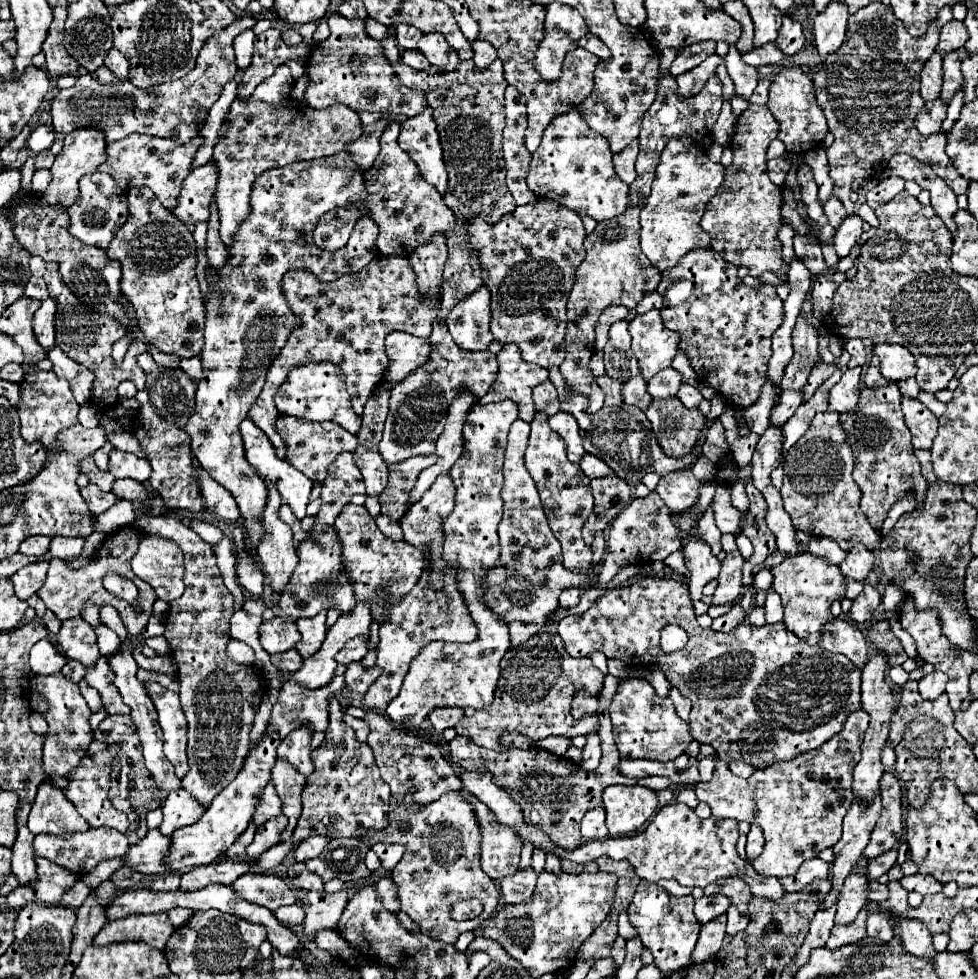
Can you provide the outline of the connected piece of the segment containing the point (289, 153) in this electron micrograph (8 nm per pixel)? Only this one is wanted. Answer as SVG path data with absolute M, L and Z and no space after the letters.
M236 99L230 107L228 127L222 127L228 133L224 137L218 137L218 143L214 147L214 161L216 161L218 173L220 173L218 187L216 187L216 203L218 203L218 211L220 211L220 237L226 243L226 247L232 245L232 237L234 237L240 221L244 221L250 213L250 205L248 205L250 187L262 171L272 169L272 167L284 167L294 161L318 159L318 157L328 157L328 155L340 153L346 149L346 145L350 145L362 133L362 123L360 123L358 113L342 103L332 103L328 109L322 109L322 111L314 111L314 109L306 107L306 111L300 109L294 119L284 119L284 115L290 115L290 109L266 105L264 101L246 103L246 101Z

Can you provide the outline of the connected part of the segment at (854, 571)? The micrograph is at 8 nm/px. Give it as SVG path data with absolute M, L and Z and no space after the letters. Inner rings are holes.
M854 545L848 551L848 557L840 563L842 575L852 577L856 581L862 581L870 573L872 567L874 567L874 553L866 549L864 545Z

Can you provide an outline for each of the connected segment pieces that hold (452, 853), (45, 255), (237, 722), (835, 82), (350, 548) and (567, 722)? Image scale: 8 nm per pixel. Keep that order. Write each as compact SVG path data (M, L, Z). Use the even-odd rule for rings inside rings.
M448 791L448 793L444 793L444 797L440 797L440 799L436 799L436 801L432 801L432 805L414 805L414 807L404 807L404 805L400 805L400 801L396 801L396 797L390 797L390 807L388 807L388 827L386 829L382 829L380 833L372 833L372 831L368 831L364 837L360 837L366 845L374 845L374 843L378 843L378 841L382 841L382 843L400 843L400 845L406 845L406 851L404 851L404 857L402 857L402 861L396 865L396 869L394 869L394 883L398 885L398 899L402 901L400 903L400 909L414 921L414 923L418 923L418 927L420 927L420 931L424 933L424 935L428 935L428 937L432 937L432 939L436 939L436 941L442 941L442 943L456 943L456 939L460 937L460 933L464 933L464 931L474 931L474 929L478 929L486 919L490 919L492 915L494 915L494 911L496 911L496 907L498 907L498 903L500 903L500 891L498 891L498 887L496 887L496 883L490 879L490 877L486 877L486 873L480 869L480 827L476 825L476 813L474 813L474 809L472 809L472 805L468 805L468 801L464 801L464 797L460 797L460 793L458 791ZM400 819L408 819L408 823L410 823L410 829L404 833L404 831L400 831ZM472 897L476 897L476 899L480 899L482 903L484 903L484 913L482 915L478 915L476 919L470 919L470 921L454 921L452 917L450 917L450 907L454 905L454 903L458 903L458 901L464 901L464 899L472 899Z
M28 193L24 197L26 201L20 201L14 211L10 213L10 221L14 225L14 237L18 243L30 253L30 255L40 255L46 263L56 261L58 271L64 277L64 283L68 289L90 309L98 313L106 313L110 317L116 317L124 325L128 325L128 335L122 337L118 343L114 343L114 361L120 365L124 359L124 353L130 345L130 339L134 335L134 327L130 325L130 319L126 317L122 309L122 293L120 293L120 263L108 259L106 251L100 247L90 247L78 241L68 233L68 213L66 209L52 209L52 205L44 205L42 195L38 193Z
M142 515L134 521L134 525L144 533L176 541L184 551L186 591L180 599L170 603L164 637L168 639L172 657L178 663L180 701L188 721L190 771L182 779L182 787L208 807L212 799L236 777L240 765L244 765L250 743L248 733L254 725L254 715L258 711L262 695L266 693L268 681L254 665L240 665L226 655L234 597L222 581L212 547L182 521L176 521L176 517Z
M872 3L850 15L848 39L836 53L830 53L830 57L820 65L820 71L812 75L818 105L828 119L828 129L834 133L834 143L826 149L830 161L830 177L834 181L834 195L844 203L848 213L856 213L856 207L848 197L852 191L850 183L854 181L854 175L878 175L888 167L888 161L894 153L908 153L928 165L948 165L948 155L944 153L944 133L924 137L914 127L914 117L924 107L920 97L920 71L934 53L938 35L940 29L936 27L936 19L928 23L924 37L912 37L894 17L890 5Z
M345 505L336 517L338 535L342 541L342 565L350 575L350 581L356 591L358 601L372 601L372 619L376 623L384 621L384 605L388 601L400 601L404 593L412 591L420 573L424 571L424 553L406 541L392 541L380 533L374 517L366 511L366 507ZM378 591L386 591L386 595L376 595Z
M626 565L624 569L620 569L620 573L616 573L616 577L608 585L596 583L594 587L584 591L580 595L580 603L576 607L570 607L570 609L560 607L560 609L556 609L556 613L548 615L548 621L546 621L542 633L536 633L536 637L530 637L524 645L508 649L506 655L502 657L502 673L500 673L498 687L494 693L494 703L490 707L478 709L478 711L464 709L464 721L460 721L460 725L456 725L454 729L460 735L470 737L476 745L486 747L486 749L494 749L494 751L504 749L498 743L502 731L518 731L518 733L528 735L534 741L546 739L550 735L562 735L562 737L574 739L578 735L586 735L590 731L596 731L598 729L598 715L584 717L584 719L576 721L570 715L570 703L572 703L574 693L578 689L584 689L590 695L598 695L602 691L604 675L592 665L590 659L568 657L568 653L560 641L560 635L556 633L554 627L566 615L584 613L588 607L592 607L592 603L606 589L622 587L638 573L640 573L638 565Z

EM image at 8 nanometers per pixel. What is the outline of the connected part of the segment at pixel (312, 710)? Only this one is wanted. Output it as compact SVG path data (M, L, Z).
M344 675L334 677L324 689L312 689L312 691L304 689L302 685L296 685L294 681L284 683L276 705L272 707L272 715L268 719L266 729L272 729L272 733L276 733L280 739L284 739L290 731L294 731L302 725L310 725L312 731L326 731L326 727L328 727L328 699L332 697L333 693L341 691L344 686Z

